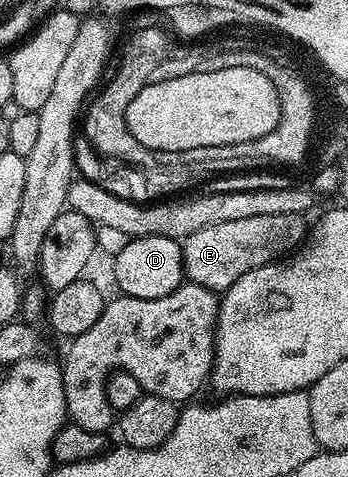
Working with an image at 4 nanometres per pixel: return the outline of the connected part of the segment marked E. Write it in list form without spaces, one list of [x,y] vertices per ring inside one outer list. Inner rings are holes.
[[[281,213],[209,225],[182,242],[186,278],[215,293],[223,293],[244,273],[278,262],[294,252],[308,234],[309,225],[305,221],[305,215]]]

